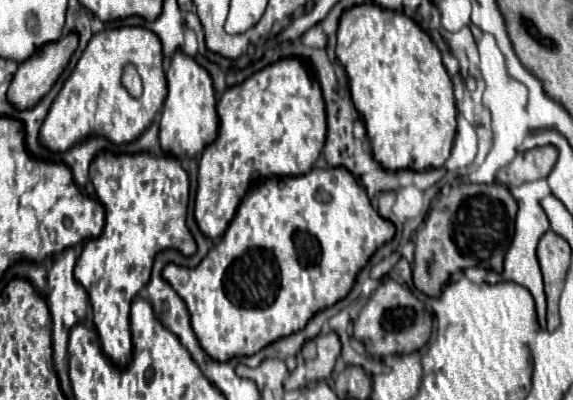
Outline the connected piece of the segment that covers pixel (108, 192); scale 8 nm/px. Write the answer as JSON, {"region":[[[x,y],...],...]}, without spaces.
{"region":[[[99,152],[91,162],[89,174],[107,220],[101,236],[85,242],[75,264],[75,278],[89,294],[103,352],[117,366],[125,366],[133,350],[129,306],[137,292],[149,282],[155,254],[165,248],[177,248],[185,256],[191,256],[197,250],[185,222],[189,174],[175,156],[157,156],[153,152],[117,156],[113,152]]]}

